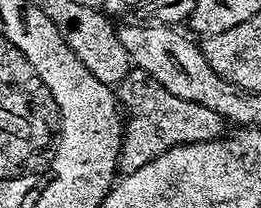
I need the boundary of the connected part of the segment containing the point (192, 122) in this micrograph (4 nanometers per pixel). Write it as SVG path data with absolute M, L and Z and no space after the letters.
M129 70L120 85L115 87L114 93L126 115L120 155L116 161L116 169L121 175L138 172L142 164L150 164L150 160L162 156L162 152L170 148L195 142L212 142L225 133L226 119L218 116L214 108L206 108L206 104L194 104L194 100L182 100L174 96L174 92L166 92L166 88L162 88L154 76L141 70Z

